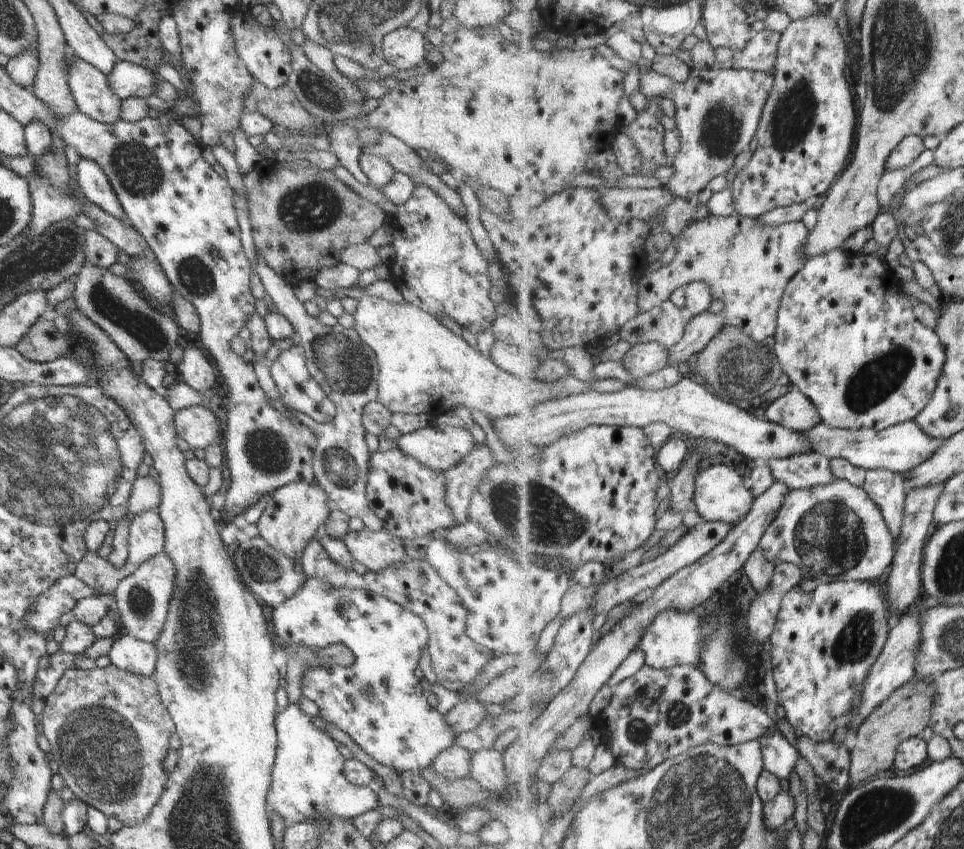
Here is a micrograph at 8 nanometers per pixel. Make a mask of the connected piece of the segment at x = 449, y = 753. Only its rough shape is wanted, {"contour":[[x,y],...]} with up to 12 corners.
{"contour":[[454,744],[428,767],[450,780],[470,777],[471,752]]}

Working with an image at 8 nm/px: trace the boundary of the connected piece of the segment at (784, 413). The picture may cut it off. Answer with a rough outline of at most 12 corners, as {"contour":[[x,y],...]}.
{"contour":[[797,388],[765,416],[805,434],[823,423],[817,406]]}

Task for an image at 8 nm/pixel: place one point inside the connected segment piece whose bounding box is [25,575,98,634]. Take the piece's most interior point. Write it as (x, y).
(62, 596)

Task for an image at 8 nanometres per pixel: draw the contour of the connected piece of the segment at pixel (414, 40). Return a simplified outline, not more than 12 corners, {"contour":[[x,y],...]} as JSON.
{"contour":[[408,26],[381,42],[385,62],[412,72],[425,62],[423,30]]}

